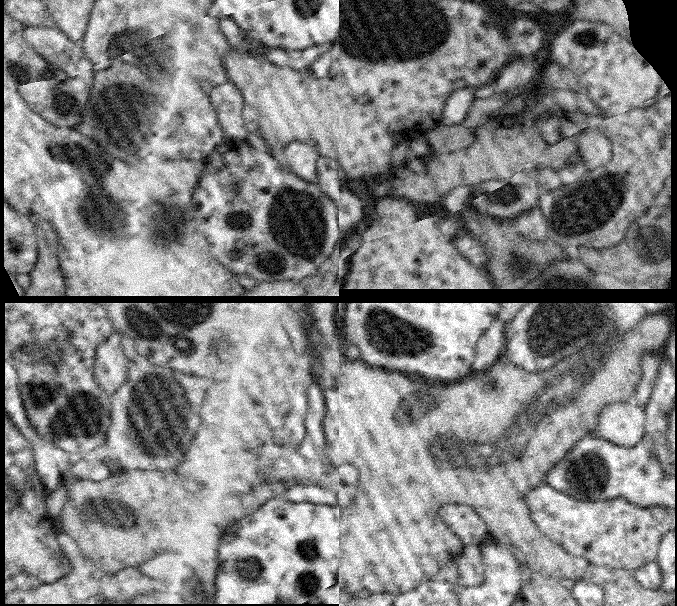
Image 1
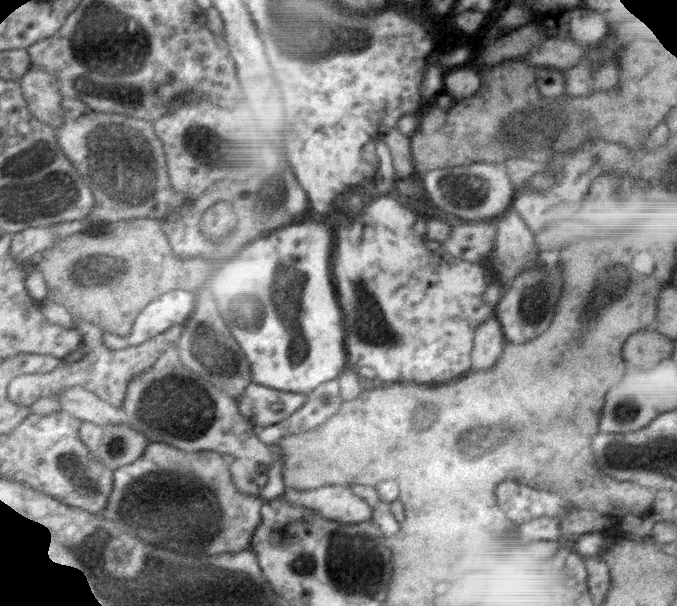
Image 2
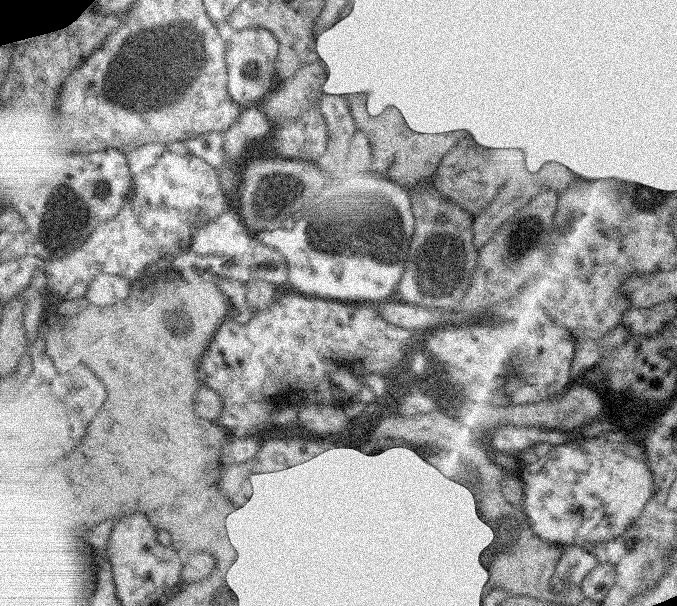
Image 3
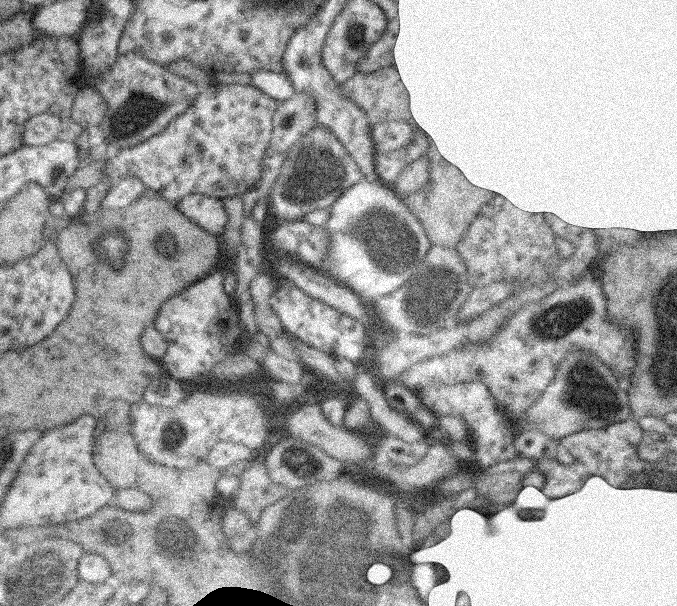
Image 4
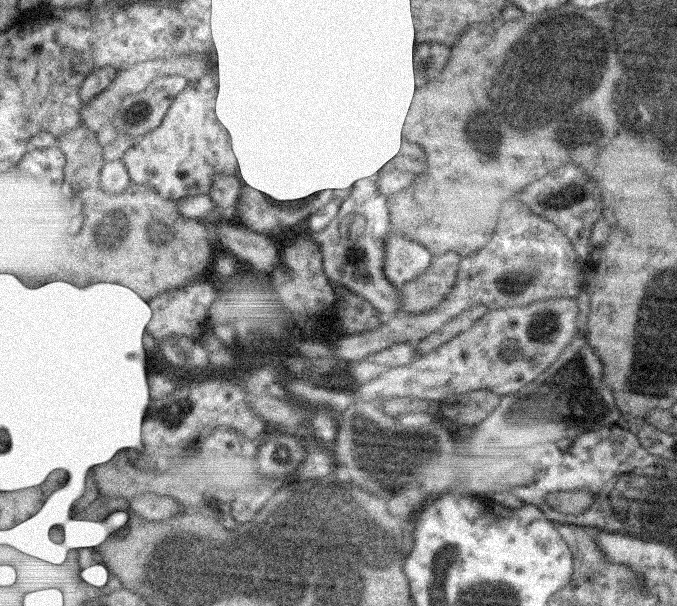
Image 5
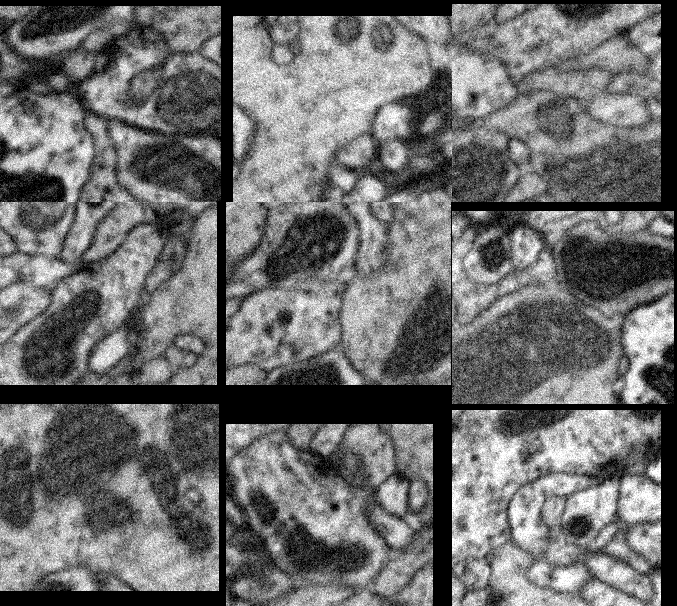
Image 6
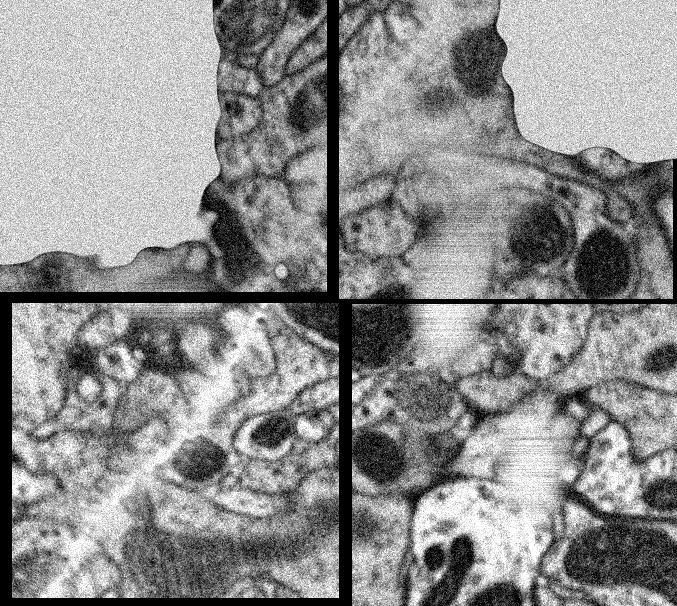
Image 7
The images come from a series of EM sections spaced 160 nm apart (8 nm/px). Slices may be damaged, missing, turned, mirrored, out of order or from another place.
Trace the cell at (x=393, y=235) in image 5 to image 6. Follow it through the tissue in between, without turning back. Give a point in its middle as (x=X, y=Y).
(x=394, y=495)

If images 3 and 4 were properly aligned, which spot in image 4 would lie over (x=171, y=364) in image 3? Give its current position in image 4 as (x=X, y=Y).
(x=155, y=296)

